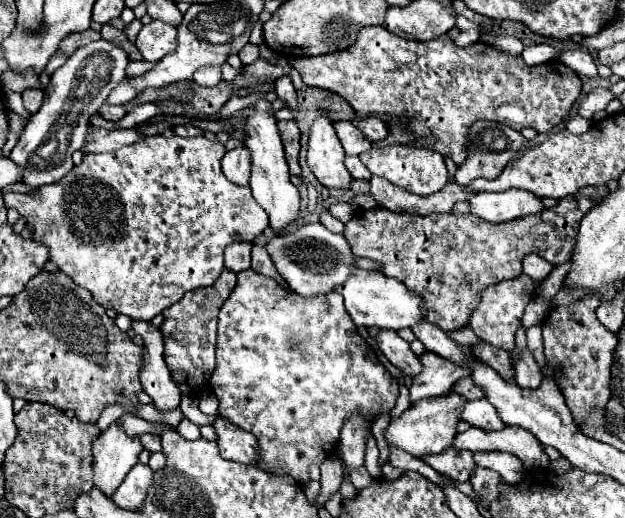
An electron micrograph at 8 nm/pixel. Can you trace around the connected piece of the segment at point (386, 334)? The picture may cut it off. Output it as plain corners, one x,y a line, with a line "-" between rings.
382,330
376,336
376,344
378,350
396,366
400,368
406,376
416,376
420,374
420,360
418,356
410,350
410,344
406,340
402,340
396,332
392,330

